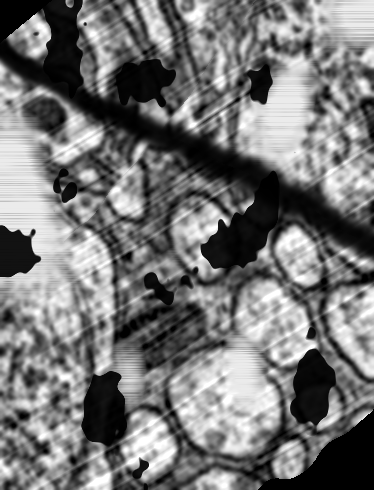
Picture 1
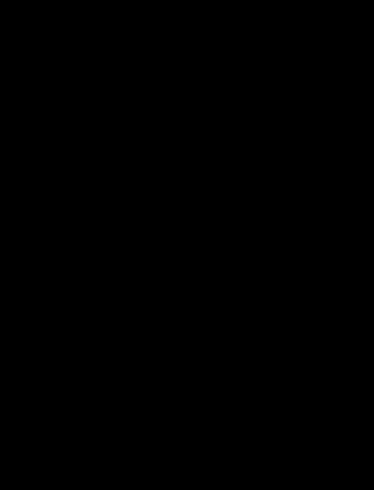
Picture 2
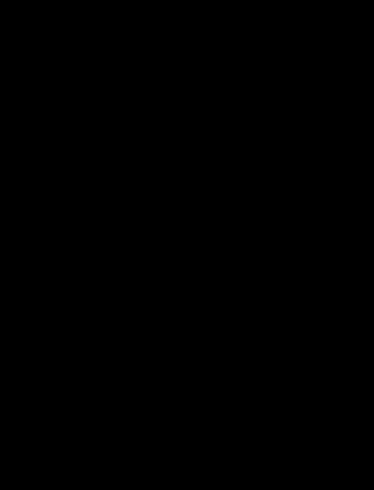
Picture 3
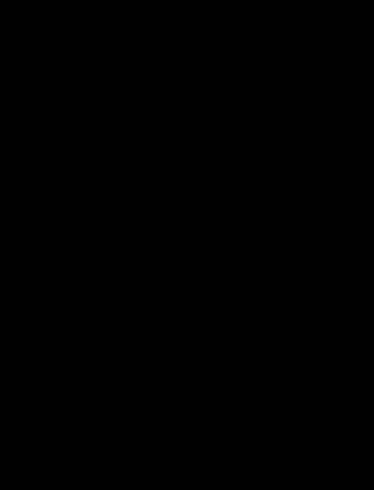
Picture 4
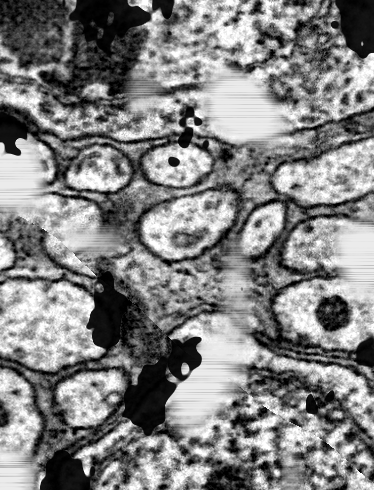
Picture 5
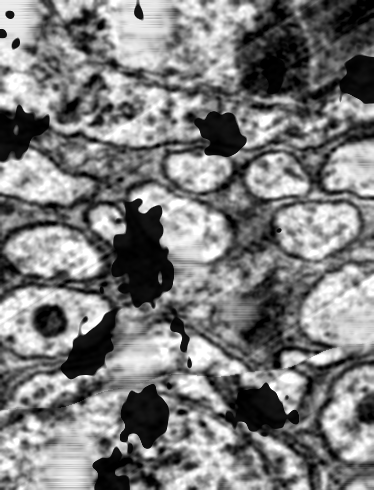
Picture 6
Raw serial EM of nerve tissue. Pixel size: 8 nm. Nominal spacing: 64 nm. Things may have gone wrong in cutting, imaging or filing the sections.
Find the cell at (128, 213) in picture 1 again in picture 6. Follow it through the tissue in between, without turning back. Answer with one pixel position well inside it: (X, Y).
(106, 220)

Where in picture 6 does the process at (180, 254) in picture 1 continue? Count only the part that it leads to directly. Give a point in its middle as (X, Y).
(187, 229)

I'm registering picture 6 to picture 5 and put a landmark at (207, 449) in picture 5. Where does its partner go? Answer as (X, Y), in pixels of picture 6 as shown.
(161, 443)

